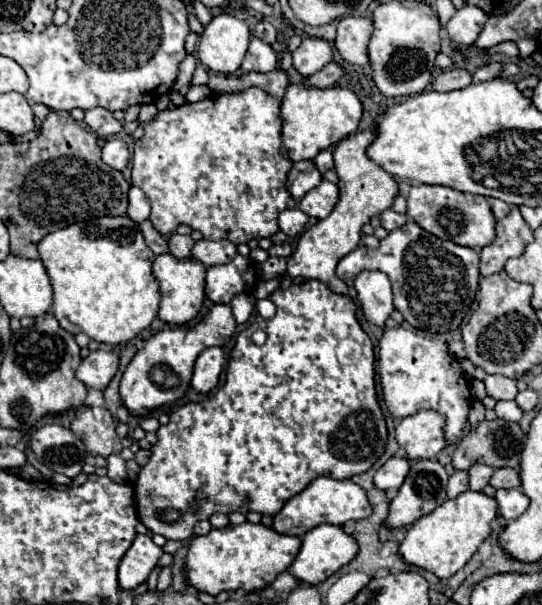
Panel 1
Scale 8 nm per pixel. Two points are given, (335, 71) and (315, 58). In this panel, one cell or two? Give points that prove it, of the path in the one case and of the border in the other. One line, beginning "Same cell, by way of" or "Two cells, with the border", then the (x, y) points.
Two cells, with the border (306, 77), (312, 76), (332, 61)

